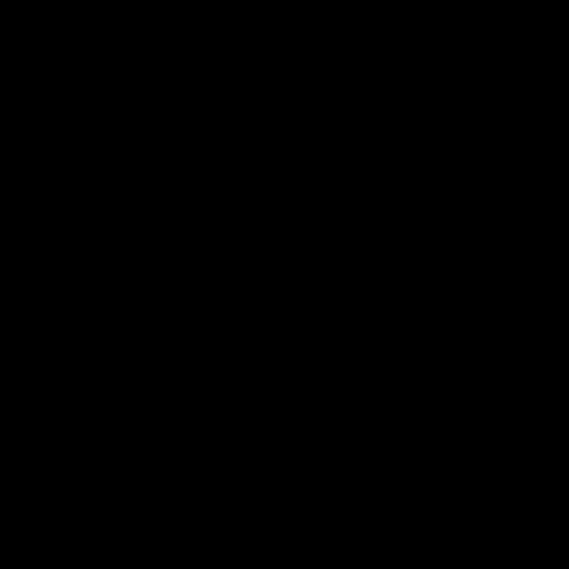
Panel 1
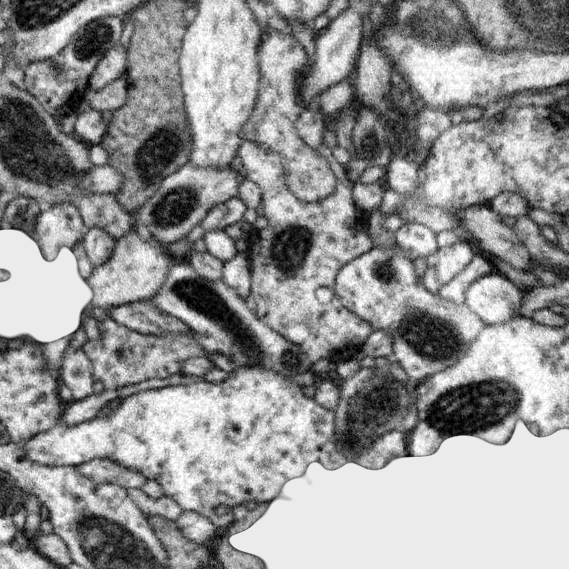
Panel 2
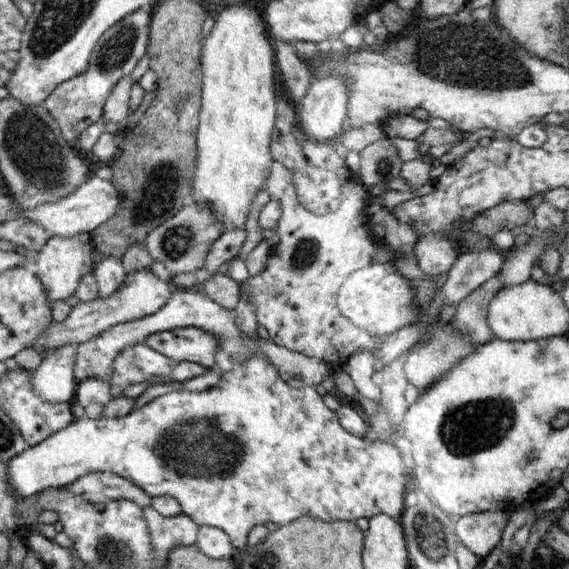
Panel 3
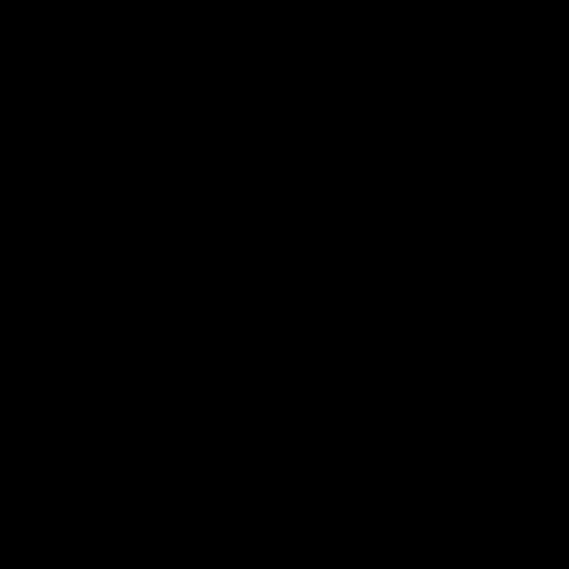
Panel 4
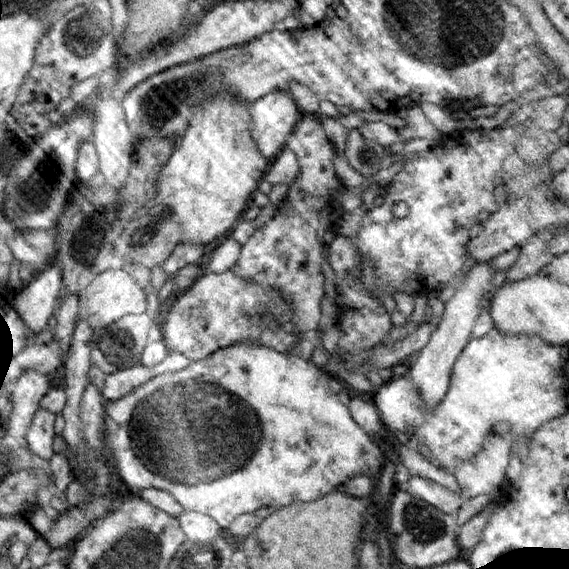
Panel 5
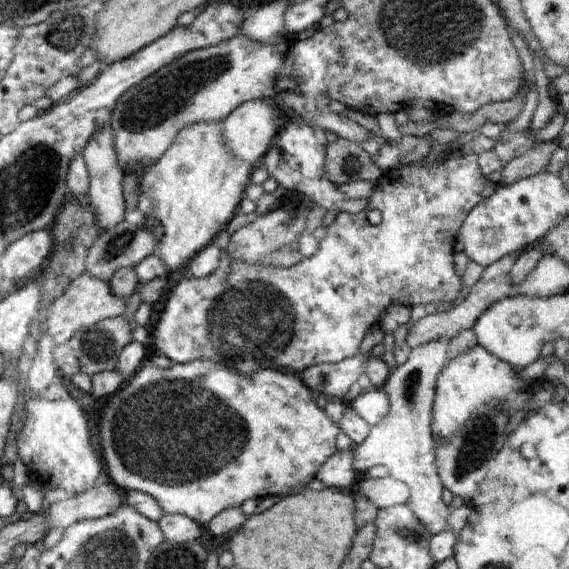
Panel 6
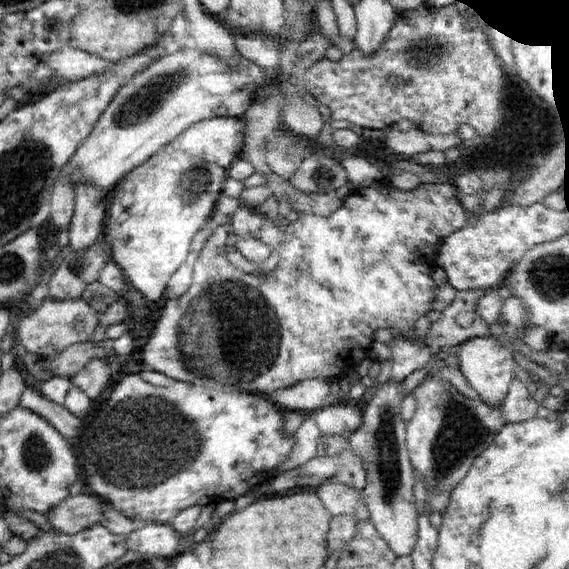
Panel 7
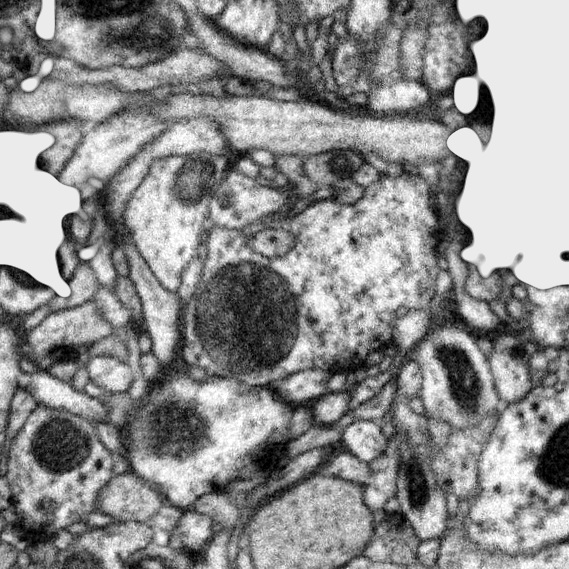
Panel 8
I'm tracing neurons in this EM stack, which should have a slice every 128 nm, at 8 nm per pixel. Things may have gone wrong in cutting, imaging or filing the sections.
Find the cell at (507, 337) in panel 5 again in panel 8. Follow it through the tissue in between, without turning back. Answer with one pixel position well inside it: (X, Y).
(333, 406)

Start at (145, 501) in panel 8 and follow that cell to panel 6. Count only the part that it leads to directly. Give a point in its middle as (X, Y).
(96, 503)

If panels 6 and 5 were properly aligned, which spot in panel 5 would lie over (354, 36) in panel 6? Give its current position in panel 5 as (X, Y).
(364, 32)

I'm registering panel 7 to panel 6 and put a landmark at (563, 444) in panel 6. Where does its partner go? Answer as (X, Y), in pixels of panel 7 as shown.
(541, 468)

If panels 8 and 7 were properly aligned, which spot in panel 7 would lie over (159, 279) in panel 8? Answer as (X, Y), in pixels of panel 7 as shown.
(141, 291)

